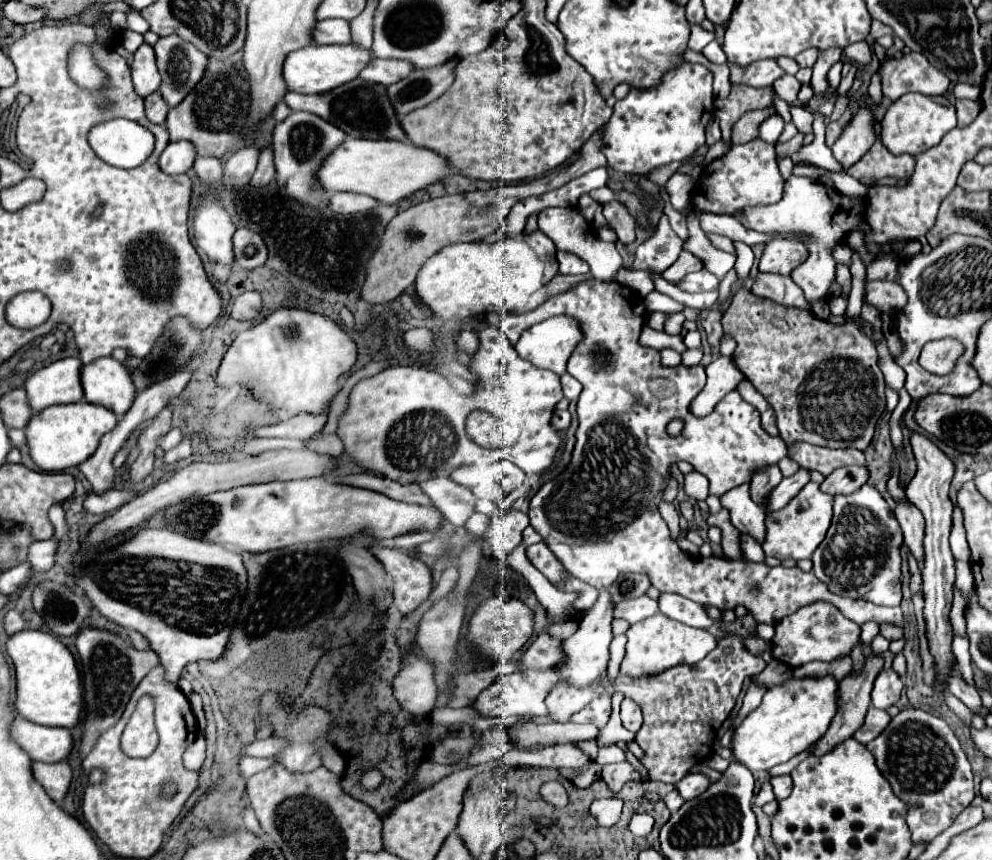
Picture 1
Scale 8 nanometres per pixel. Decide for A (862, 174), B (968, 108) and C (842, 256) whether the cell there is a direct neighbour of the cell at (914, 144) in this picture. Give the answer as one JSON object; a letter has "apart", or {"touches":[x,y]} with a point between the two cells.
{"A":{"touches":[887,147]},"B":{"touches":[956,111]},"C":"apart"}

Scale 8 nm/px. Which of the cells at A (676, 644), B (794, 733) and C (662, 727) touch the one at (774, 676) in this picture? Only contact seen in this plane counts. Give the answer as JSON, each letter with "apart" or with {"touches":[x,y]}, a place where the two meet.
{"A":"apart","B":{"touches":[780,684]},"C":{"touches":[761,671]}}

